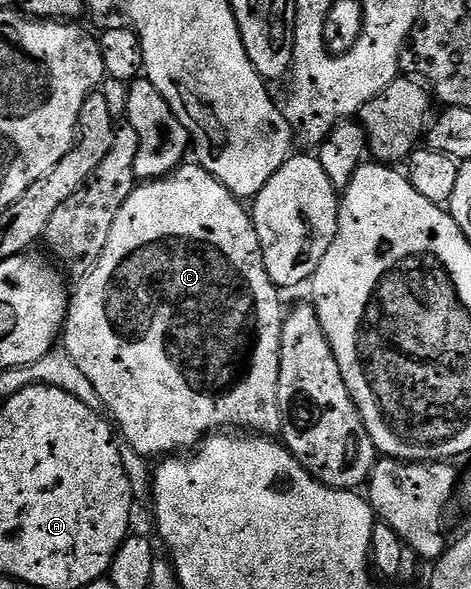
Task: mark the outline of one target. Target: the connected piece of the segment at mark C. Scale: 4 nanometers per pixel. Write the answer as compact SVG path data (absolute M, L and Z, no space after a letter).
M184 163L161 180L148 180L135 187L133 194L125 198L125 206L117 210L117 218L113 218L113 226L109 230L105 250L101 250L101 258L97 258L97 266L93 266L93 270L76 284L79 285L76 288L74 285L67 306L67 323L63 325L61 344L73 362L77 362L77 370L83 371L85 378L93 382L93 390L97 390L103 408L111 411L110 419L121 436L123 431L122 439L131 447L132 453L140 452L143 456L155 456L154 458L179 454L194 449L208 434L228 426L251 434L275 434L282 429L283 419L277 398L281 330L285 315L285 307L279 301L281 292L265 270L250 211L244 207L239 197L233 195L220 180L198 163Z

